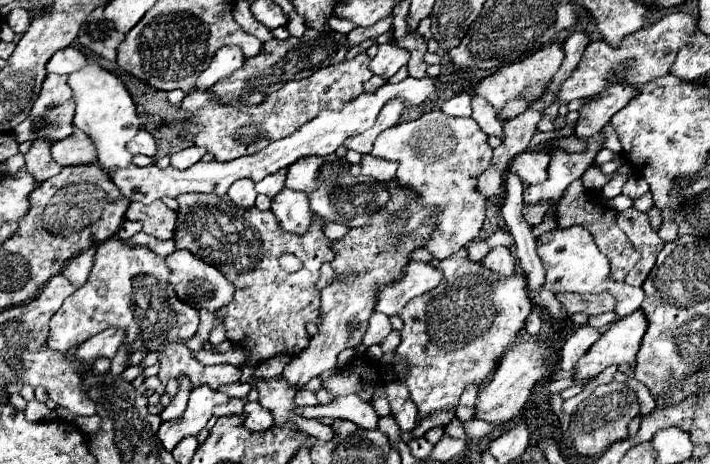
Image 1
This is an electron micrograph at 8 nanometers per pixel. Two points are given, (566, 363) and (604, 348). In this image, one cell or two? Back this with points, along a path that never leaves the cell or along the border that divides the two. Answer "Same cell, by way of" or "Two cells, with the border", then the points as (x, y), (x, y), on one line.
Two cells, with the border (573, 370), (574, 366), (577, 364), (577, 361), (583, 355), (585, 355), (587, 351), (589, 351), (589, 349), (601, 338), (602, 335)

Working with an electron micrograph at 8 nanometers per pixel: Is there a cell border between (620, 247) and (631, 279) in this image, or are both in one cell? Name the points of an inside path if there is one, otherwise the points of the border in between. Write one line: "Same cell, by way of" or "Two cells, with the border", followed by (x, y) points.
Two cells, with the border (618, 213), (617, 225), (623, 230), (629, 241), (640, 251), (639, 262), (629, 271), (624, 282)

